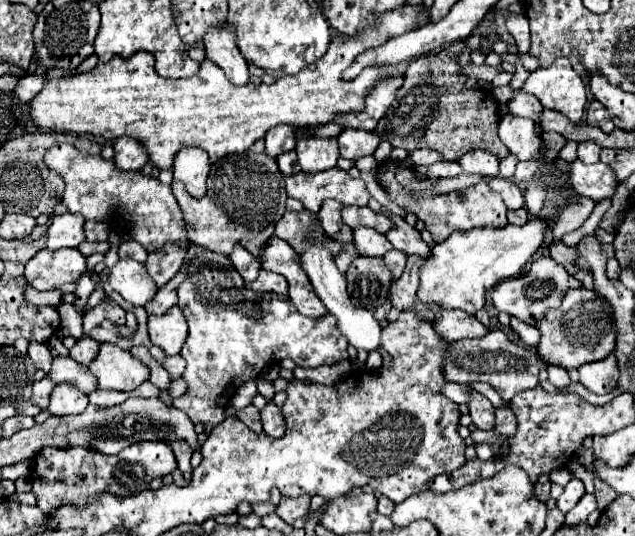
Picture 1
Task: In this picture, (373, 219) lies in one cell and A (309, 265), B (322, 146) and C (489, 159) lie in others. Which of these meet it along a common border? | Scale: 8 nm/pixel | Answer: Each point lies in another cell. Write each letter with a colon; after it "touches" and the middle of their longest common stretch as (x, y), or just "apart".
A: apart
B: apart
C: apart

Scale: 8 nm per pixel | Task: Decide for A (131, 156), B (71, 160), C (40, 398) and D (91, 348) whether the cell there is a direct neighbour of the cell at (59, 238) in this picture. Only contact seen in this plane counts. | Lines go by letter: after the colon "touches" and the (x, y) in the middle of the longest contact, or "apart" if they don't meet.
A: apart
B: touches (79, 213)
C: apart
D: apart

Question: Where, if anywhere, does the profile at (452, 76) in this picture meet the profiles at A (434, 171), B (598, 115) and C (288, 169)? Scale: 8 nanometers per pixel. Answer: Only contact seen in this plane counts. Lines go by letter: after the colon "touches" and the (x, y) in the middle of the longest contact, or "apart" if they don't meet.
A: touches (450, 160)
B: apart
C: apart

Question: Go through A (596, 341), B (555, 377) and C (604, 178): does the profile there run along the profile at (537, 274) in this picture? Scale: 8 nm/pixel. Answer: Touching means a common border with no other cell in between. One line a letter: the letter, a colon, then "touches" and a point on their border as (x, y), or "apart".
A: touches (560, 303)
B: apart
C: apart

